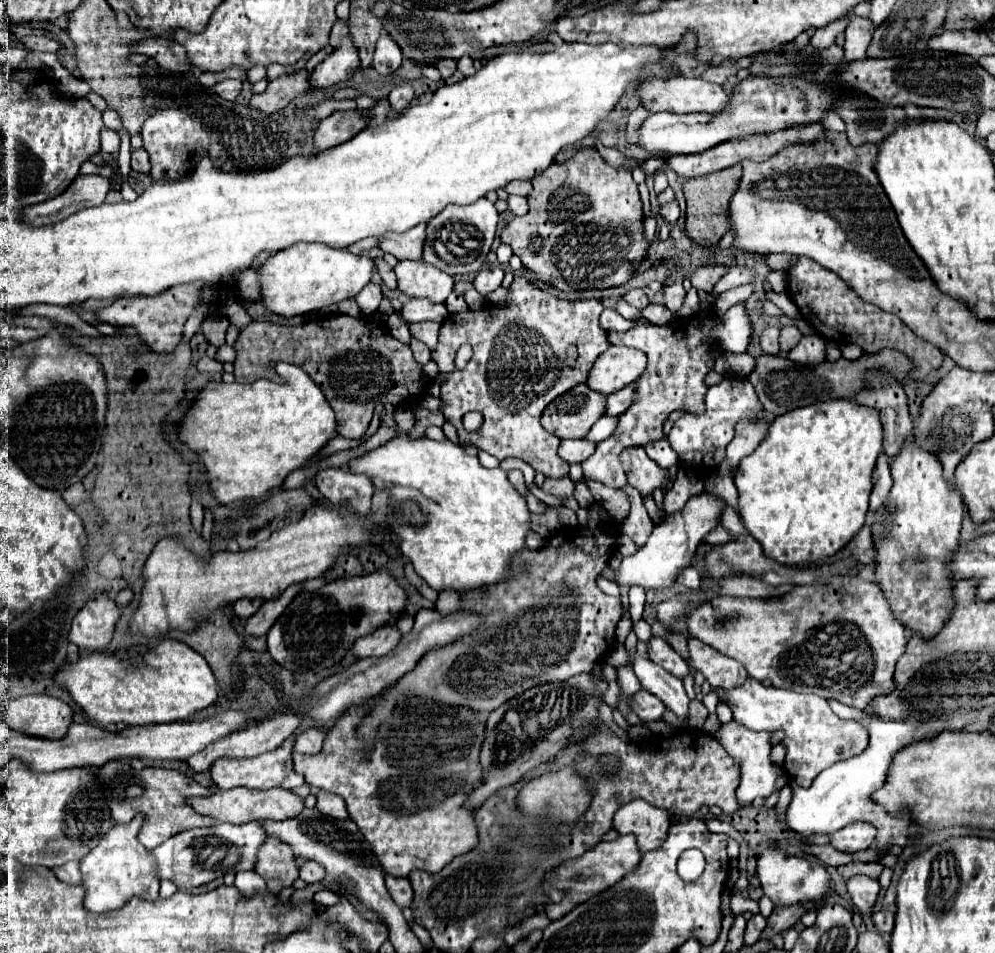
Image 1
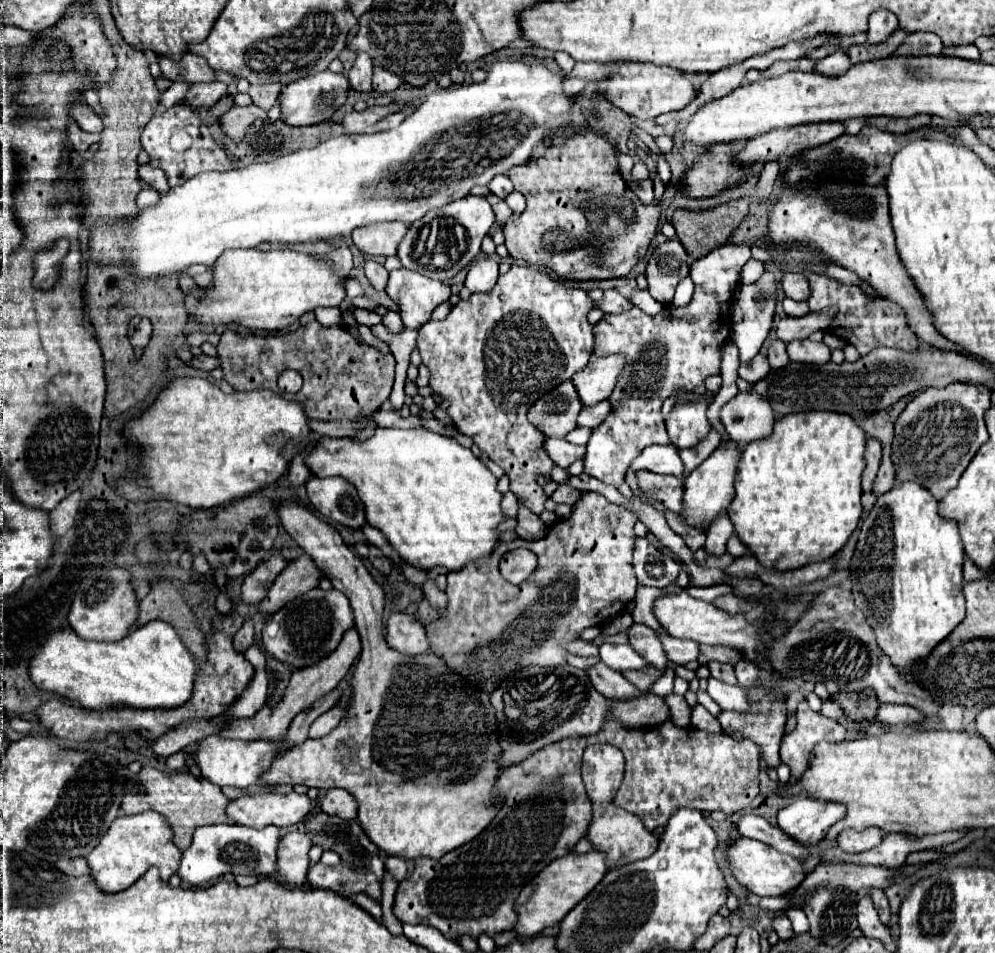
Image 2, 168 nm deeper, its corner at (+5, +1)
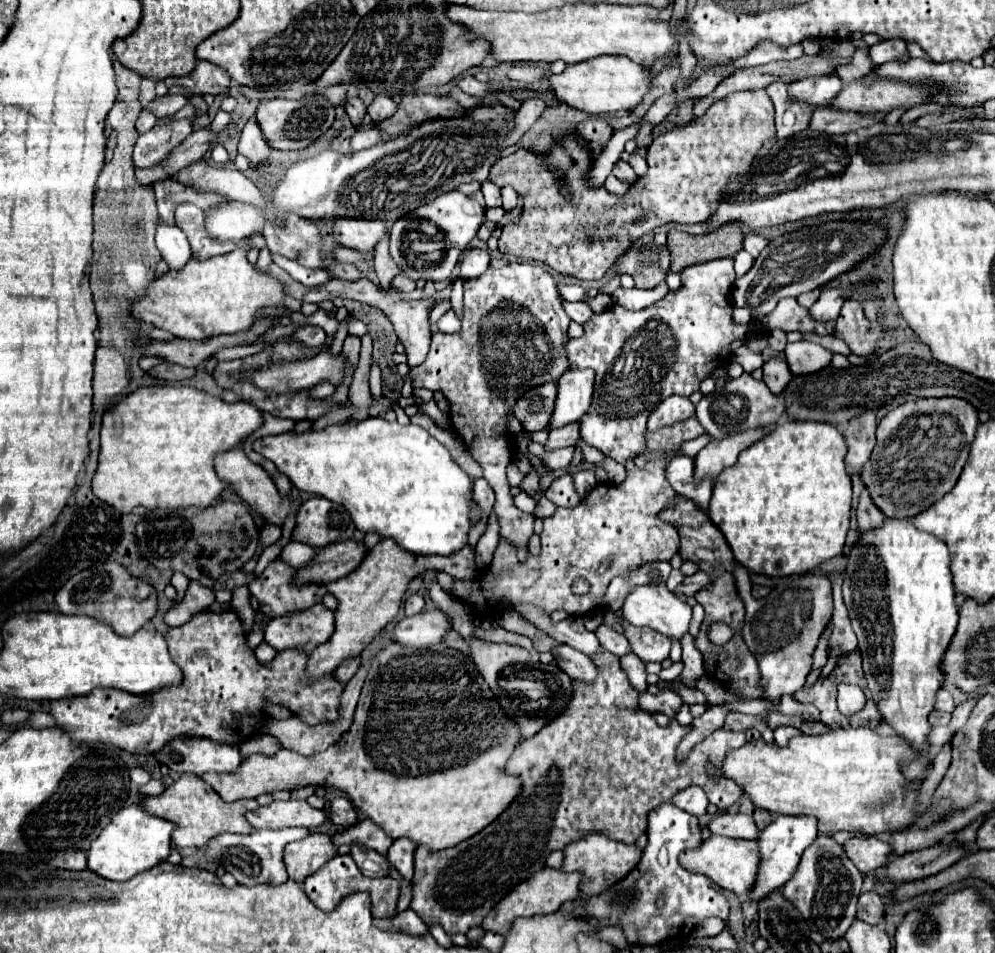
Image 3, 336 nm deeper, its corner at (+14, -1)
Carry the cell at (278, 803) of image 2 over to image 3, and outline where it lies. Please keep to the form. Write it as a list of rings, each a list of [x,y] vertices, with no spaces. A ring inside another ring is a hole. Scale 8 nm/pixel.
[[[287,800],[287,802],[271,802],[253,812],[245,814],[247,822],[253,828],[291,828],[305,826],[317,828],[327,818],[323,810],[309,806],[305,800]]]

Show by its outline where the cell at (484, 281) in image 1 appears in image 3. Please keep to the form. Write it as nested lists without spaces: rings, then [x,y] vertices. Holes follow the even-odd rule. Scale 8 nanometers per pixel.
[[[479,248],[467,250],[461,260],[461,278],[463,280],[479,278],[487,268],[489,268],[489,254],[485,250]]]

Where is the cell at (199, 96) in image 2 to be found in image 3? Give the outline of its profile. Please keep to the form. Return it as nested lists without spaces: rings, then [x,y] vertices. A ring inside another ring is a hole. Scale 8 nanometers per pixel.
[[[165,94],[165,96],[157,96],[153,102],[149,102],[149,110],[153,110],[157,116],[165,116],[165,114],[175,114],[177,110],[181,110],[185,104],[189,104],[189,98],[185,94]]]

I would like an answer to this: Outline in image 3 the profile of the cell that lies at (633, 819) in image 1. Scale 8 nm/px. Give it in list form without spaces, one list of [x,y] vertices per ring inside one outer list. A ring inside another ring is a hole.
[[[591,832],[587,836],[583,836],[581,840],[571,842],[563,852],[565,852],[565,860],[563,860],[561,870],[565,870],[565,872],[581,870],[583,872],[583,880],[581,880],[583,896],[597,894],[601,890],[605,890],[607,886],[611,886],[613,882],[621,880],[629,870],[633,870],[633,866],[637,866],[637,862],[643,856],[643,850],[637,844],[631,846],[625,842],[617,842],[599,832]]]

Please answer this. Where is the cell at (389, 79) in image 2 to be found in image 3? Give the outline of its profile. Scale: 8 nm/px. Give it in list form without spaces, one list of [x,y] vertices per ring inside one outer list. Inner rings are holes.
[[[377,94],[375,100],[367,106],[367,114],[371,116],[371,120],[377,122],[377,120],[383,120],[383,118],[391,116],[395,112],[395,108],[397,108],[397,104],[389,96]]]

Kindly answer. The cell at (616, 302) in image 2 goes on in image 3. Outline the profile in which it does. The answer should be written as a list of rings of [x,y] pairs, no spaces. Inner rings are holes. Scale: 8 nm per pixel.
[[[565,302],[565,312],[569,314],[571,320],[585,324],[589,318],[595,316],[595,312],[591,310],[591,306],[587,302]]]

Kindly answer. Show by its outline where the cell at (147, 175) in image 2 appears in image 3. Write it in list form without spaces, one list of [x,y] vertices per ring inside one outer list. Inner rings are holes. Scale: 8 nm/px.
[[[159,180],[153,184],[155,196],[157,196],[157,208],[159,218],[163,224],[173,226],[175,224],[175,210],[183,204],[193,204],[199,208],[213,206],[213,202],[219,202],[223,196],[217,194],[193,194],[193,190],[185,190],[185,186],[175,184],[173,180]]]

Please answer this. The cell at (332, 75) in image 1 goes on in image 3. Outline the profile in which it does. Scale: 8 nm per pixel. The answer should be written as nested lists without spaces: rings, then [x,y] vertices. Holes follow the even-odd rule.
[[[305,94],[299,100],[273,98],[259,102],[255,118],[269,146],[279,150],[299,150],[329,130],[335,120],[335,106],[323,94]]]

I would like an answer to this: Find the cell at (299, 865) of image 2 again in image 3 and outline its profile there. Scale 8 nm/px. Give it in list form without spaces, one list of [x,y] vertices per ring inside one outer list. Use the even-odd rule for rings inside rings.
[[[311,834],[303,840],[289,842],[283,852],[283,862],[291,880],[303,882],[309,874],[319,870],[327,860],[337,854],[331,838],[325,834]]]

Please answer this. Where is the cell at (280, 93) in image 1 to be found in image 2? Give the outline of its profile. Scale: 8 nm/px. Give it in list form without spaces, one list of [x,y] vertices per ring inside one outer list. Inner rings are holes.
[[[254,104],[246,106],[246,108],[232,106],[232,108],[220,118],[220,126],[222,126],[222,132],[224,132],[228,138],[232,138],[234,142],[240,142],[240,140],[244,140],[246,130],[248,130],[248,126],[250,126],[254,120],[266,120],[266,112],[260,110],[260,108],[254,106]]]

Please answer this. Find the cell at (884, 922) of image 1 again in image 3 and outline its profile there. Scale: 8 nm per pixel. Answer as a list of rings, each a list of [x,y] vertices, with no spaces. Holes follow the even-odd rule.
[[[865,892],[865,894],[859,896],[857,916],[859,916],[863,922],[881,924],[881,922],[883,922],[883,914],[885,914],[883,898],[881,898],[877,892]]]

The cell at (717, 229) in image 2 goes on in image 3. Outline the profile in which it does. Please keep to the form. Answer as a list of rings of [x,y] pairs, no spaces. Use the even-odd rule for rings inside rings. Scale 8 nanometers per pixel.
[[[733,222],[723,224],[723,230],[713,230],[709,234],[687,234],[681,230],[671,230],[667,234],[667,246],[671,252],[671,272],[681,272],[685,266],[695,262],[707,262],[713,258],[735,256],[741,250],[743,234]]]

